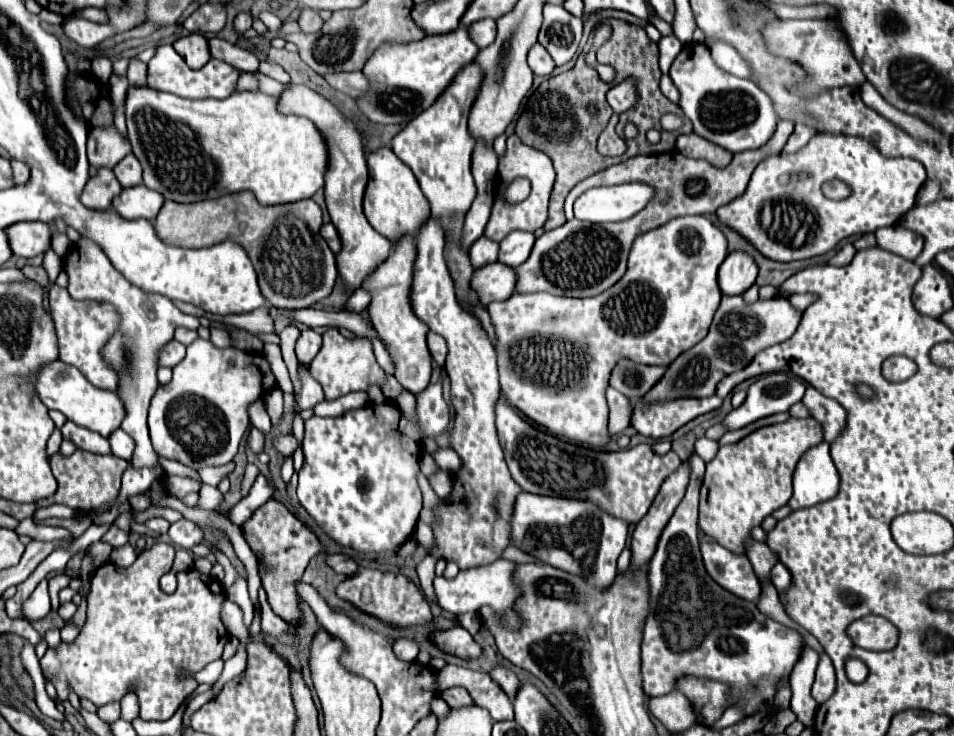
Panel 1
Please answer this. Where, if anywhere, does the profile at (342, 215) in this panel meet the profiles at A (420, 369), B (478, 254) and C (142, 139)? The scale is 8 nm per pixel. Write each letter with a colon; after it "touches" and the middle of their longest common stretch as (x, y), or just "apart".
A: touches (377, 267)
B: apart
C: touches (314, 125)

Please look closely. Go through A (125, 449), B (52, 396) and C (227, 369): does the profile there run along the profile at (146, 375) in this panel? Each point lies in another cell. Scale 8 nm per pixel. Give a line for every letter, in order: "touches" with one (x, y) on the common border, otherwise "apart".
A: touches (132, 439)
B: touches (122, 407)
C: touches (147, 423)

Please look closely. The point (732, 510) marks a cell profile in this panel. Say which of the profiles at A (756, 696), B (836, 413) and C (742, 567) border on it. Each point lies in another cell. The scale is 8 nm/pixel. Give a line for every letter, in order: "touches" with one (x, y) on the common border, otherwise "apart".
A: touches (699, 500)
B: touches (820, 425)
C: touches (729, 549)

